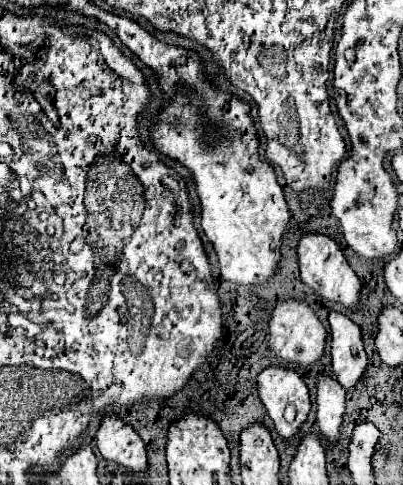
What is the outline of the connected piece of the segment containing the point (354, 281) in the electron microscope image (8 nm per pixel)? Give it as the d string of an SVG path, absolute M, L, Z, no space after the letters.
M306 234L300 238L298 244L298 262L300 262L300 276L306 286L310 286L320 298L338 302L344 308L356 308L360 304L360 290L362 282L356 272L350 268L344 252L332 238L322 234Z

